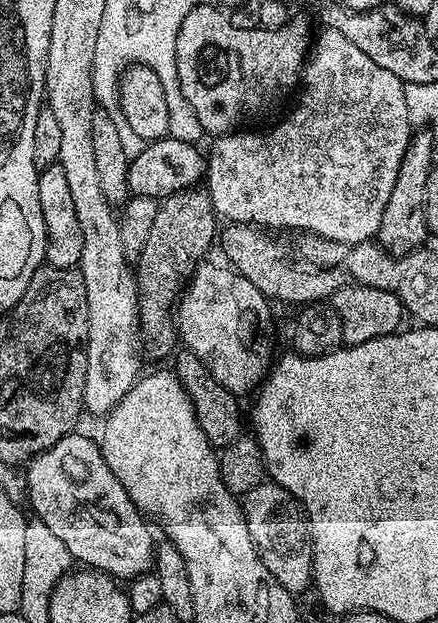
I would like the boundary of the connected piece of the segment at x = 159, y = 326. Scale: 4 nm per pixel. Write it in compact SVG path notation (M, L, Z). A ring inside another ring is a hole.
M190 187L187 191L172 193L159 202L156 219L136 260L138 325L141 338L145 340L145 350L147 347L154 355L169 356L175 350L176 319L172 312L180 298L180 284L184 277L193 275L207 258L206 250L213 243L215 246L218 223L220 219L214 213L209 190Z

